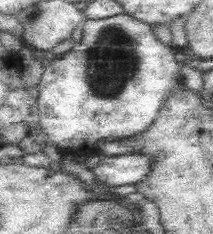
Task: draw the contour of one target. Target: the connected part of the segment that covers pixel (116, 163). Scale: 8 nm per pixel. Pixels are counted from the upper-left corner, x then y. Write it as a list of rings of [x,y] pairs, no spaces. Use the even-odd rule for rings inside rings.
[[[118,154],[117,156],[102,155],[89,168],[98,183],[109,188],[137,184],[150,169],[150,161],[142,154]]]

